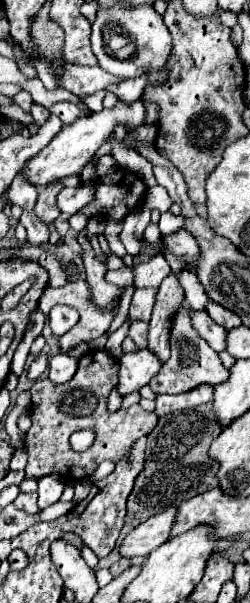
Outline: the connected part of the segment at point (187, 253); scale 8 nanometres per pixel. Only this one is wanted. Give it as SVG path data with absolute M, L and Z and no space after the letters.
M184 229L176 231L172 235L162 235L160 245L150 245L150 247L158 249L158 253L162 253L166 257L174 275L178 275L182 269L186 269L186 265L198 261L198 257L200 257L196 239Z

